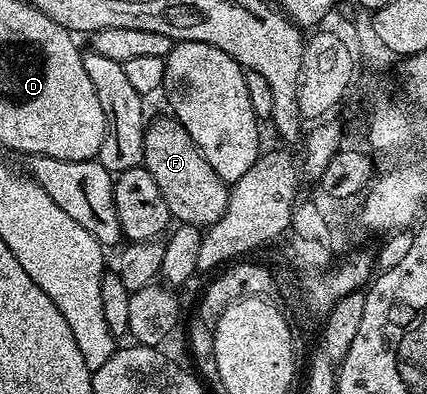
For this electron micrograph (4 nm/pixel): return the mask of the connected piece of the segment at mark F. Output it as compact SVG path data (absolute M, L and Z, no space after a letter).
M174 116L155 117L146 122L143 130L145 147L143 148L142 168L153 175L153 183L157 183L161 191L161 199L165 199L165 207L169 207L172 218L185 225L210 227L217 223L227 210L228 182L222 181L209 167L209 163L201 155L199 148L193 143L189 131L181 127Z

